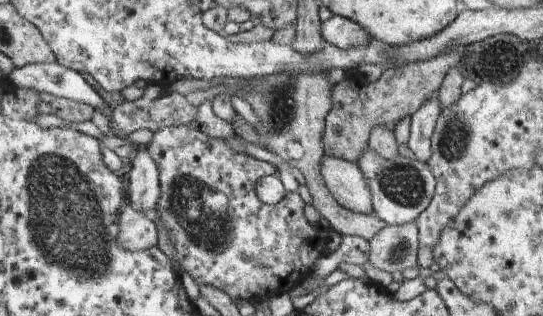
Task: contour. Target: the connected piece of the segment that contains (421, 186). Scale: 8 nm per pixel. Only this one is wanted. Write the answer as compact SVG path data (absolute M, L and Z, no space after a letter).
M368 145L357 166L369 180L375 213L388 225L407 224L417 220L435 196L435 174L428 162L421 162L417 157L413 159L397 154L395 158L383 158Z

